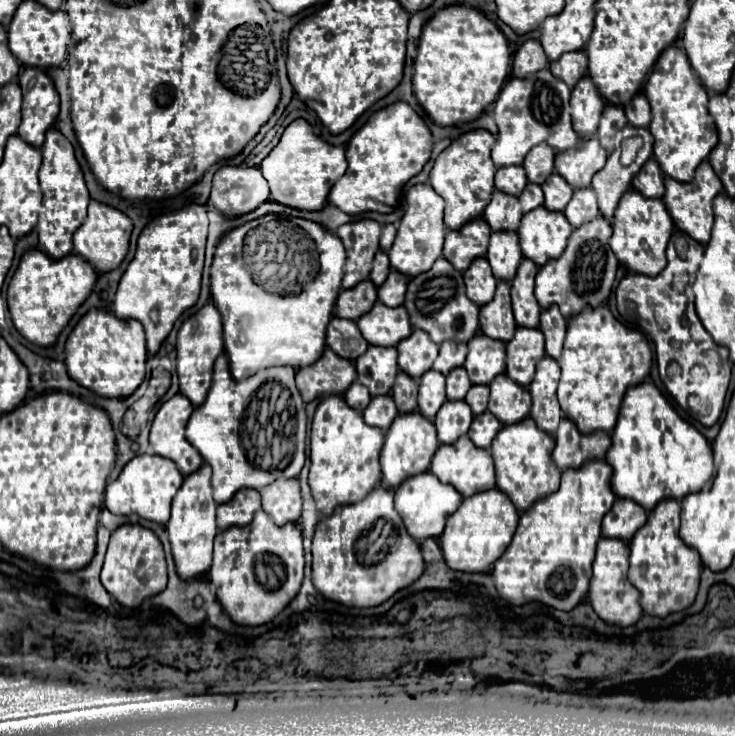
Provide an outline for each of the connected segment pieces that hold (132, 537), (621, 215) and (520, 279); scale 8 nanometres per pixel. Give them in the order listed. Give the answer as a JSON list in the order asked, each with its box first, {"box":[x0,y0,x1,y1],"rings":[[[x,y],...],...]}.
[{"box":[102,525,166,607],"rings":[[[122,525],[118,527],[108,543],[104,567],[102,567],[102,585],[108,593],[124,607],[138,607],[146,597],[152,597],[166,587],[166,561],[160,539],[142,525]]]},{"box":[608,189,674,277],"rings":[[[630,189],[622,195],[611,224],[614,235],[610,237],[608,245],[620,263],[650,277],[658,275],[666,267],[666,245],[670,241],[674,223],[662,199],[648,199],[642,193],[636,193],[636,189]]]},{"box":[512,259,540,327],"rings":[[[522,259],[518,273],[512,281],[512,309],[514,319],[520,327],[538,327],[540,305],[534,297],[534,277],[538,273],[538,265]]]}]

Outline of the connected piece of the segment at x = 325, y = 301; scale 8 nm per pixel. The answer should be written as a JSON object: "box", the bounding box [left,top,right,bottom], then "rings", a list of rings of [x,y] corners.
{"box":[210,215,346,381],"rings":[[[269,215],[228,231],[216,247],[210,267],[210,291],[214,305],[222,315],[224,347],[230,361],[230,373],[236,381],[274,365],[290,365],[296,369],[308,367],[324,351],[326,327],[332,317],[332,309],[340,293],[340,281],[344,275],[346,249],[340,237],[322,229],[318,223],[303,218],[292,218],[291,221],[314,239],[319,253],[318,277],[316,275],[306,282],[300,295],[270,295],[252,281],[252,275],[244,267],[242,239],[253,227],[269,222]]]}

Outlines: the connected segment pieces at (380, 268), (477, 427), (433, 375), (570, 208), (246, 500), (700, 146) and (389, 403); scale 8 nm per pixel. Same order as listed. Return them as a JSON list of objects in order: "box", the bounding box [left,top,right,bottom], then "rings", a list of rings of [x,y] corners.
[{"box":[370,251,390,287],"rings":[[[378,251],[376,257],[374,257],[374,267],[372,267],[372,273],[370,273],[370,279],[376,287],[380,287],[386,277],[390,273],[390,261],[388,261],[388,255],[384,251]]]},{"box":[468,411,502,449],"rings":[[[484,411],[482,415],[476,415],[472,425],[470,425],[470,431],[468,431],[468,437],[472,439],[472,443],[476,447],[482,447],[482,449],[488,449],[492,439],[496,437],[496,433],[500,431],[502,423],[488,411]]]},{"box":[418,369,446,421],"rings":[[[434,369],[426,371],[420,377],[420,393],[418,393],[418,411],[428,417],[430,421],[446,401],[446,389],[444,389],[444,375],[436,373]]]},{"box":[564,187,600,227],"rings":[[[590,187],[576,189],[570,203],[564,209],[564,215],[572,227],[580,227],[582,223],[596,219],[600,215],[600,209],[596,203],[596,193]]]},{"box":[218,489,260,529],"rings":[[[240,489],[228,503],[218,505],[218,529],[248,525],[260,509],[260,493],[256,489]]]},{"box":[644,45,718,181],"rings":[[[672,45],[664,49],[650,73],[644,93],[652,107],[650,133],[654,135],[654,157],[662,171],[676,181],[692,181],[696,167],[718,143],[716,125],[708,113],[708,93],[696,77],[684,49]]]},{"box":[362,395,398,431],"rings":[[[380,395],[380,397],[372,397],[372,405],[368,405],[368,409],[364,409],[362,415],[368,425],[386,431],[392,425],[398,411],[390,395]]]}]

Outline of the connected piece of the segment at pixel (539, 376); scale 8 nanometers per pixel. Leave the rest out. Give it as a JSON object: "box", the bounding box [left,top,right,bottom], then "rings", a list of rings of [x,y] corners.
{"box":[528,355,564,433],"rings":[[[546,355],[536,363],[536,377],[528,387],[532,395],[530,417],[546,433],[556,433],[558,423],[564,417],[556,399],[558,379],[560,379],[560,367],[552,357]]]}

